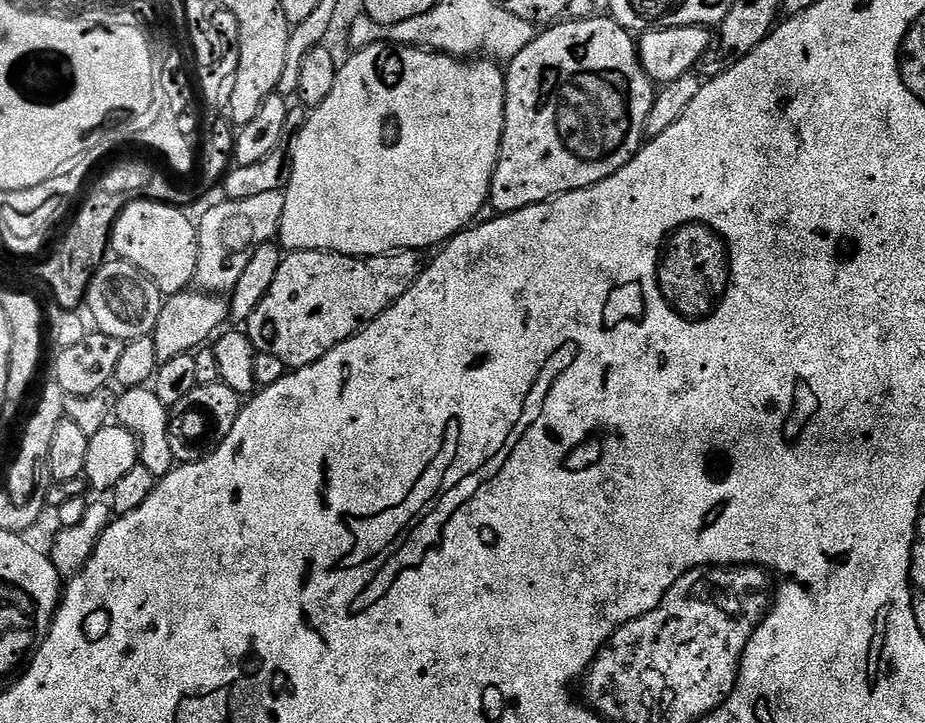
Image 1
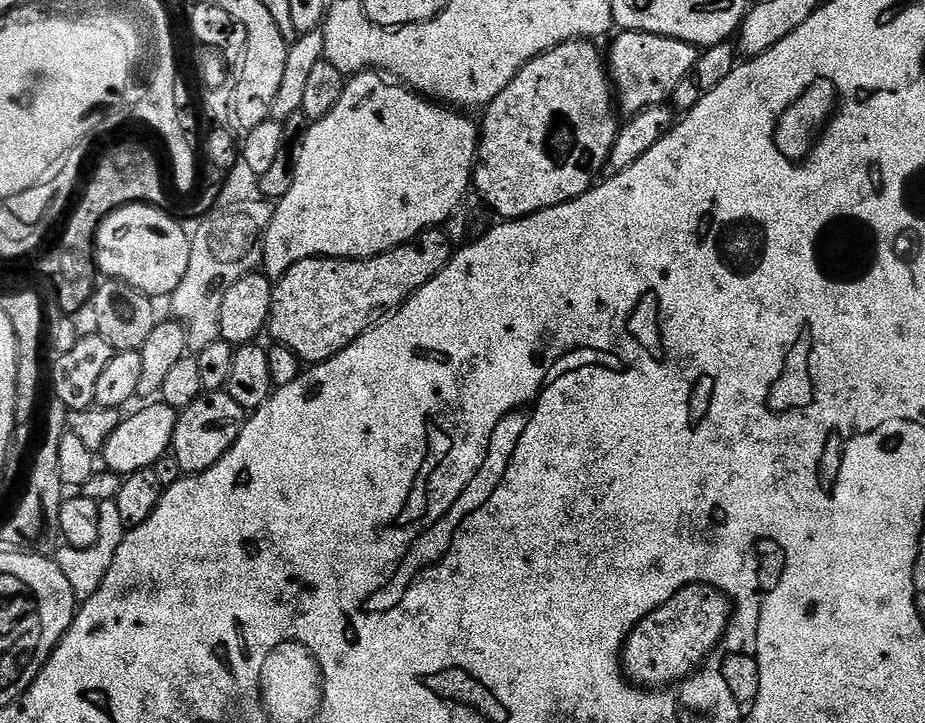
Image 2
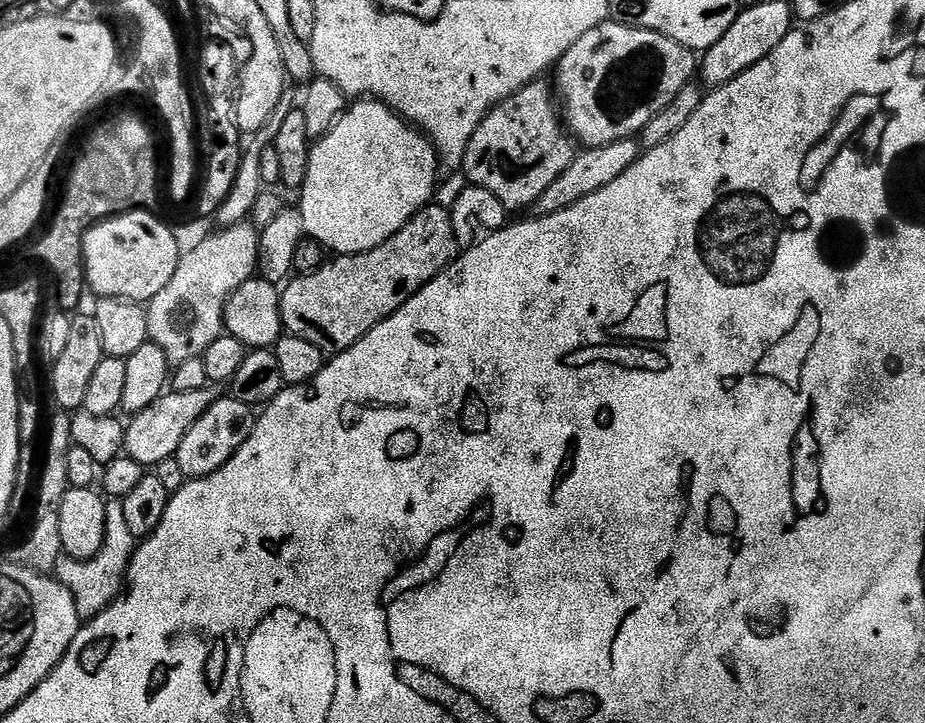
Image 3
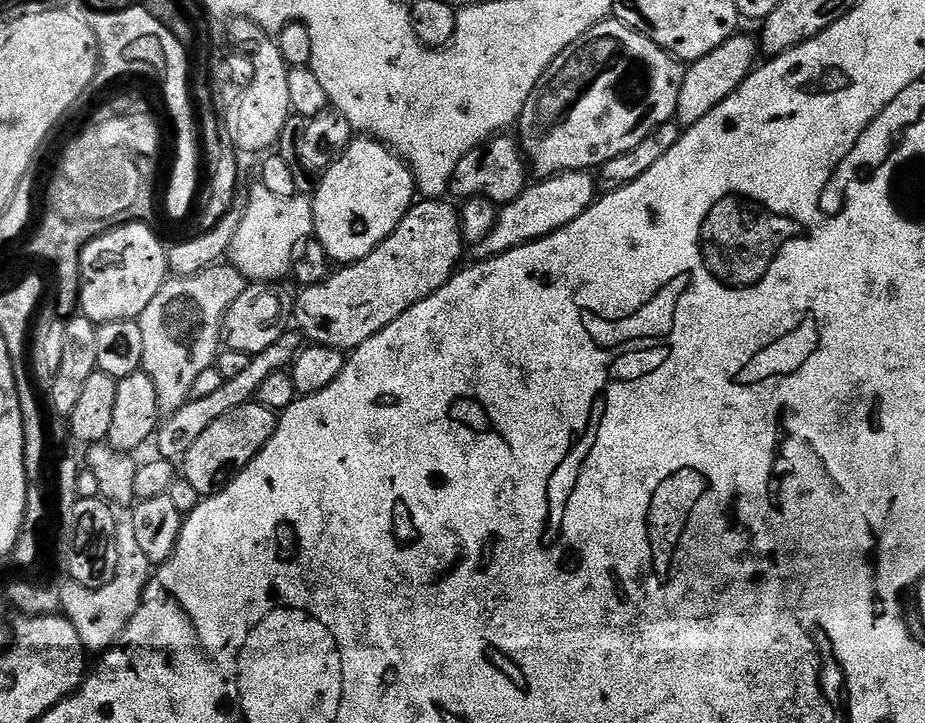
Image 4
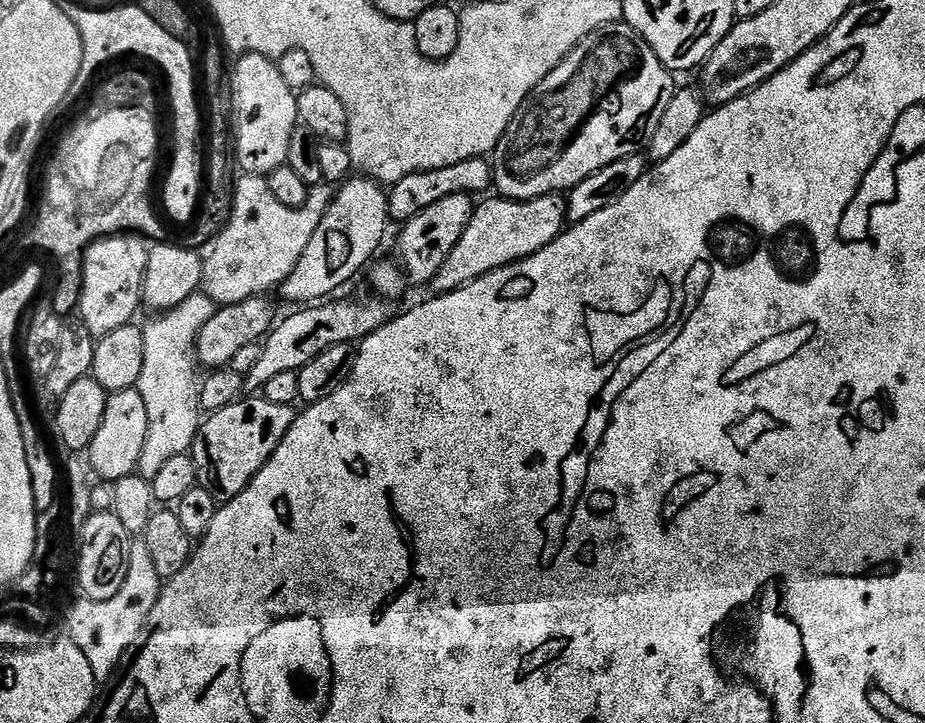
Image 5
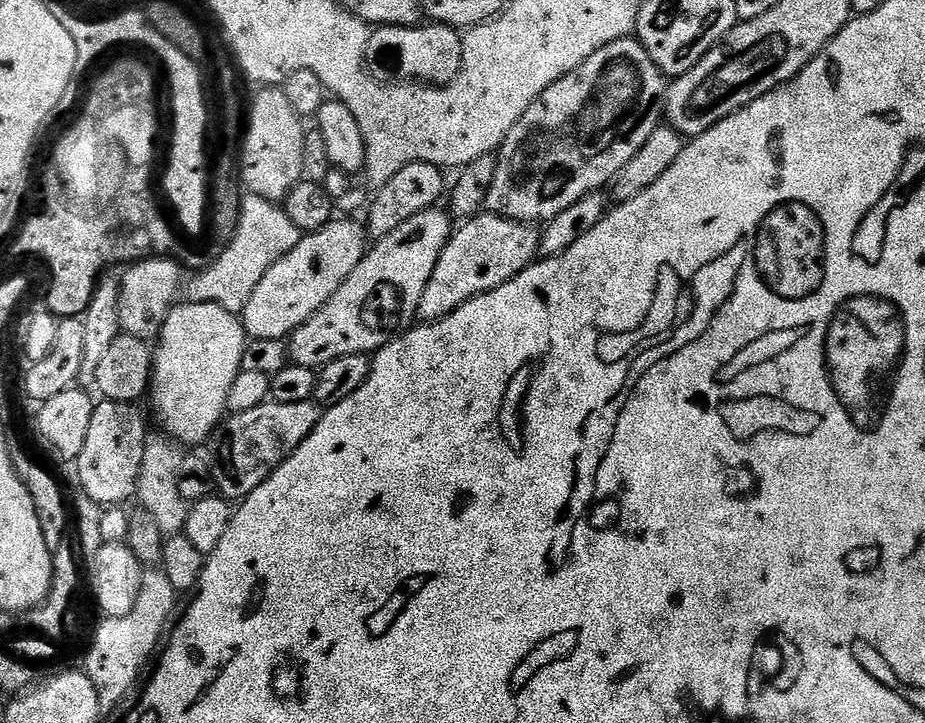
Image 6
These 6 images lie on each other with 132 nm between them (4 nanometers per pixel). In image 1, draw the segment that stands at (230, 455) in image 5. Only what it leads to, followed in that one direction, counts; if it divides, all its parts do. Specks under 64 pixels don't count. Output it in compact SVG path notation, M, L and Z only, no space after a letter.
M221 383L197 384L194 390L190 390L187 398L182 398L182 402L178 402L178 406L174 406L167 413L170 450L174 450L176 461L180 464L193 464L196 460L202 460L215 452L216 447L230 434L230 430L234 430L234 422L238 422L241 407L242 397L234 390L230 390L230 386Z

